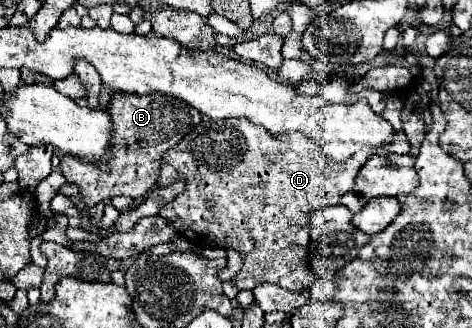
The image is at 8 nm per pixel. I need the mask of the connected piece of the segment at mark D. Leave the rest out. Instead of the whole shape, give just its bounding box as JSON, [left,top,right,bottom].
[157,117,376,291]

